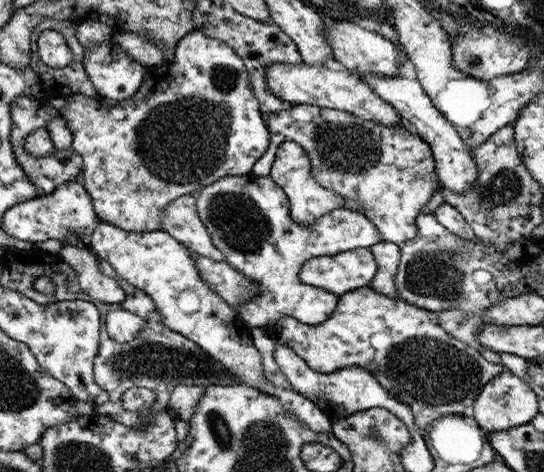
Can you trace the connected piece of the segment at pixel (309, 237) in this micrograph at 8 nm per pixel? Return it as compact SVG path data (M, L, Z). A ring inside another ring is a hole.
M246 174L245 176L227 176L222 179L219 179L218 182L211 183L210 185L204 186L200 189L200 195L196 198L197 201L197 212L199 218L203 221L203 224L208 229L208 233L212 238L212 243L216 246L216 249L219 249L226 256L226 261L231 264L232 268L236 268L236 271L243 272L243 275L250 279L258 285L258 294L254 298L246 299L246 302L238 306L237 315L250 327L252 328L266 328L272 327L277 322L280 322L280 319L283 319L284 316L289 316L304 322L306 325L318 325L318 323L327 322L328 319L332 317L332 314L335 313L337 307L339 306L340 296L336 296L334 292L326 292L323 288L311 287L310 285L304 284L303 280L300 280L299 274L300 270L304 265L308 263L312 258L319 258L320 256L329 256L342 254L345 251L355 250L356 248L369 248L374 246L376 243L380 243L383 240L382 233L379 231L379 228L375 226L364 214L360 212L355 212L347 208L338 208L326 215L323 215L320 219L316 220L316 223L310 228L306 226L299 226L298 223L294 222L290 218L291 212L291 202L290 197L287 195L287 192L283 190L274 180L270 181L268 177L262 177L262 187L260 187L255 181L252 174Z

